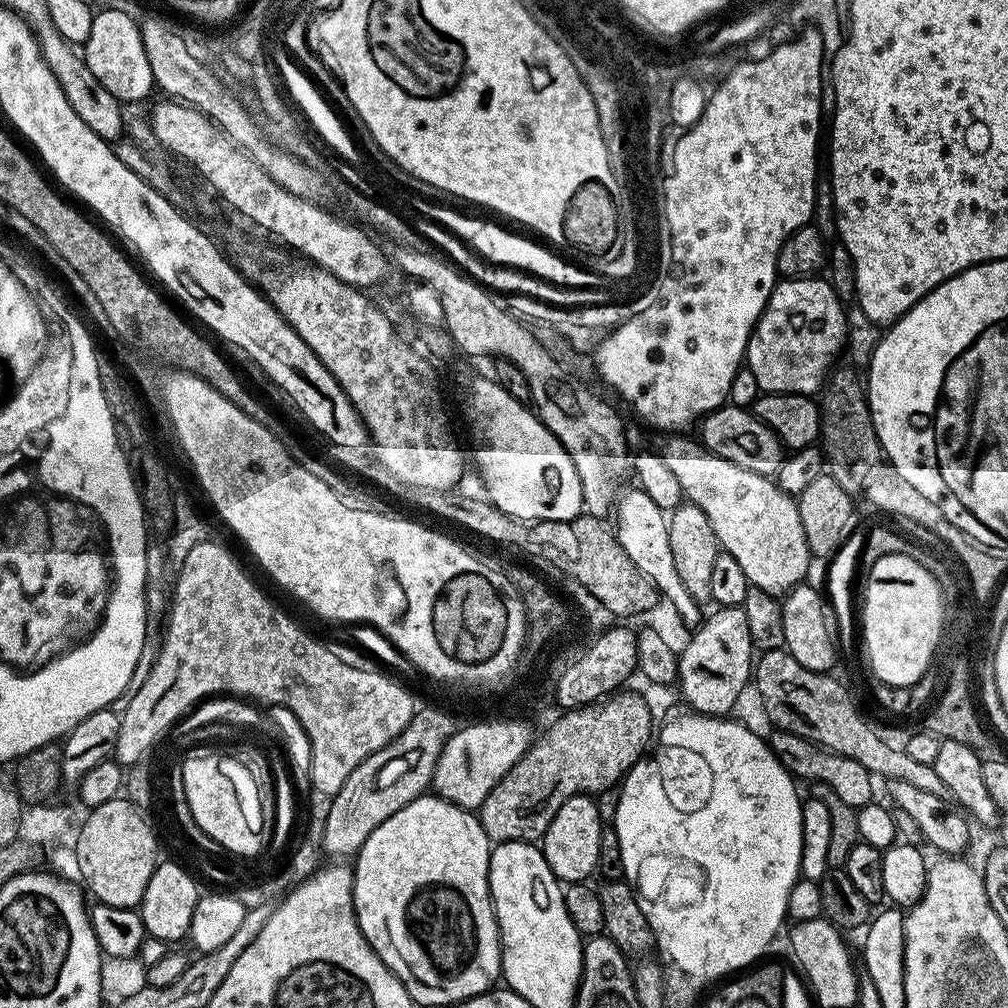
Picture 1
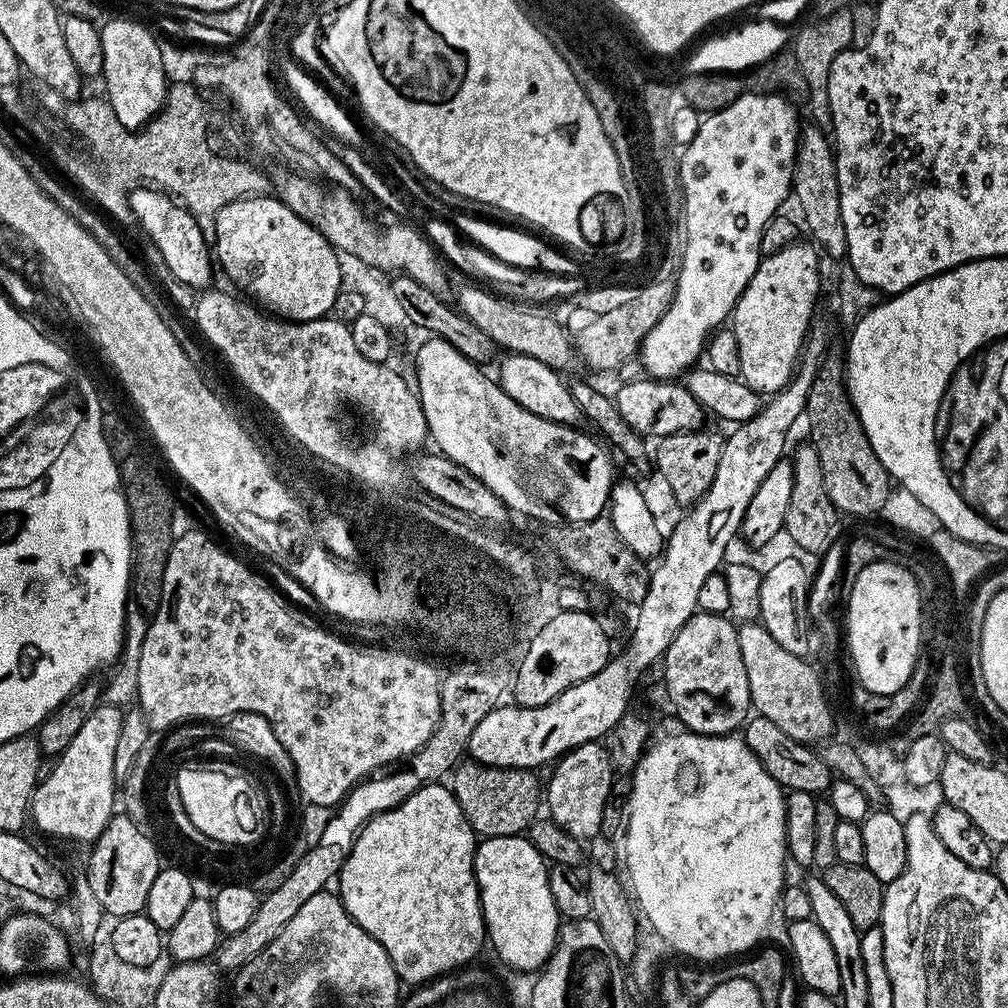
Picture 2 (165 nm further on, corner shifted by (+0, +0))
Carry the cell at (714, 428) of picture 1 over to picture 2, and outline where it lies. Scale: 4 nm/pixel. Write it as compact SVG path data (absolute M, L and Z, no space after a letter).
M643 378L644 380L632 380L624 384L614 393L614 401L618 414L625 419L626 425L643 438L661 438L674 435L678 432L691 432L699 429L705 422L705 409L690 394L690 390L683 383L670 380L657 380L655 378Z

